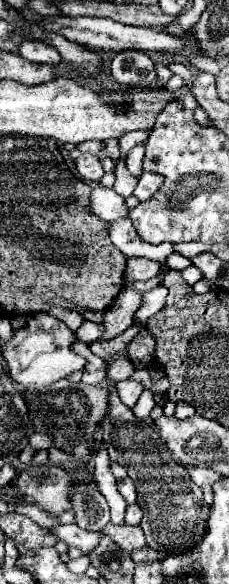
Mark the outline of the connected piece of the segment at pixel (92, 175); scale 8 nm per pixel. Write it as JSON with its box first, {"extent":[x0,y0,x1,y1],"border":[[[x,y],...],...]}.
{"extent":[76,153,104,181],"border":[[[82,153],[76,161],[76,169],[80,173],[80,177],[84,181],[100,181],[102,175],[104,175],[104,169],[102,169],[102,163],[96,155],[90,155],[90,153]]]}

